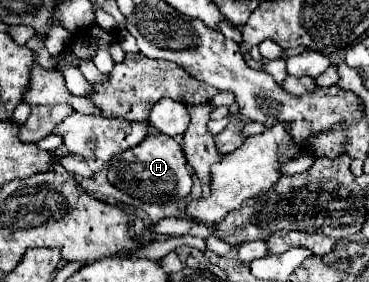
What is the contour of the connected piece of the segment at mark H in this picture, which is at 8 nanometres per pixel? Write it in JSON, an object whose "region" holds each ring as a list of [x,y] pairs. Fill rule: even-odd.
{"region":[[[151,134],[147,140],[129,148],[127,152],[109,160],[107,180],[119,188],[121,192],[149,204],[163,204],[163,202],[177,202],[183,200],[191,192],[191,172],[187,166],[187,158],[181,146],[163,134]]]}

